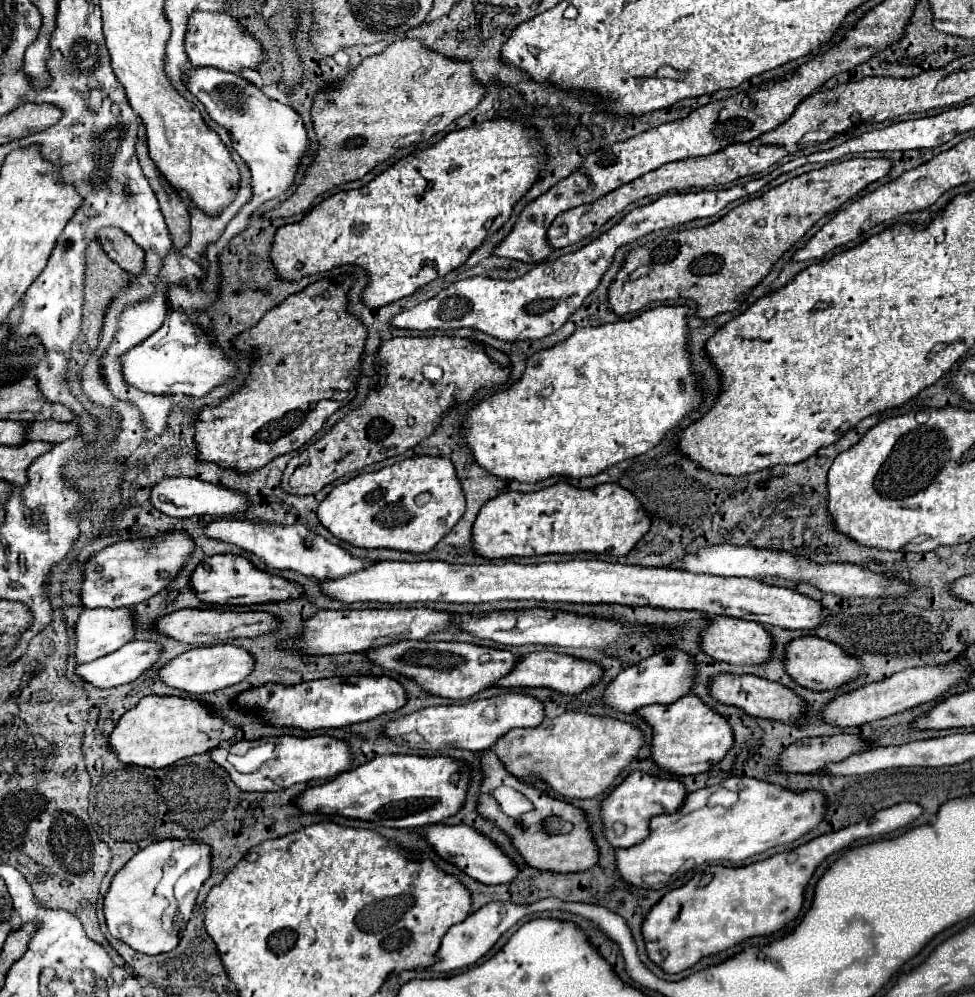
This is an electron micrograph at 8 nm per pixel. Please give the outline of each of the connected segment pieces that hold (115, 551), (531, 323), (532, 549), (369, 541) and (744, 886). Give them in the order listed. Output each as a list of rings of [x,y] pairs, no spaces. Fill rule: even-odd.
[[[166,534],[160,538],[126,540],[106,546],[92,554],[84,564],[84,580],[80,590],[82,604],[84,608],[136,606],[166,588],[168,582],[178,576],[182,564],[188,562],[192,552],[194,542],[188,534]]]
[[[732,186],[728,190],[702,190],[688,194],[664,194],[648,206],[634,208],[616,226],[600,234],[596,240],[584,248],[564,254],[556,260],[542,262],[534,266],[528,274],[516,280],[492,280],[484,276],[474,276],[460,280],[438,296],[420,302],[418,306],[396,314],[390,320],[392,328],[400,330],[448,330],[448,328],[474,328],[486,332],[498,340],[536,340],[556,332],[574,310],[578,310],[584,298],[600,284],[604,270],[608,270],[614,252],[622,244],[630,244],[648,232],[678,226],[694,218],[706,218],[718,214],[728,202],[746,196],[742,186]]]
[[[558,482],[554,486],[542,488],[538,492],[520,494],[520,492],[506,492],[498,494],[496,498],[488,500],[472,526],[472,548],[482,558],[512,558],[512,556],[540,556],[540,554],[604,554],[610,552],[612,556],[626,556],[634,544],[648,532],[650,520],[640,510],[640,502],[628,494],[622,486],[616,484],[600,484],[592,490],[574,488],[566,482]]]
[[[416,456],[402,462],[396,462],[394,466],[386,466],[378,472],[364,472],[356,478],[336,486],[318,506],[316,516],[324,528],[328,528],[338,540],[348,542],[358,548],[390,548],[400,552],[412,552],[412,554],[424,554],[452,530],[452,526],[460,520],[460,514],[464,514],[464,492],[460,490],[460,482],[456,482],[456,470],[452,470],[452,462],[448,458],[440,456]],[[428,492],[430,500],[422,506],[416,504],[416,496]]]
[[[894,804],[886,810],[876,812],[876,816],[870,820],[862,820],[842,830],[822,834],[790,852],[782,852],[748,866],[724,868],[718,864],[696,872],[684,886],[666,892],[644,918],[642,936],[648,958],[664,972],[676,974],[694,966],[700,958],[722,952],[742,940],[778,932],[798,916],[804,902],[804,888],[812,878],[816,866],[826,856],[842,850],[854,840],[904,828],[914,822],[920,812],[922,808],[918,804]],[[662,950],[666,950],[668,956],[662,956]]]

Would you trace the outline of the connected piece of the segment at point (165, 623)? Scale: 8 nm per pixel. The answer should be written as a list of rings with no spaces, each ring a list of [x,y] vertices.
[[[186,608],[172,614],[166,614],[154,622],[154,630],[162,636],[174,638],[178,642],[186,642],[192,646],[208,646],[220,644],[232,638],[256,638],[260,634],[272,632],[278,628],[278,622],[268,612],[218,612],[218,610],[196,610]]]

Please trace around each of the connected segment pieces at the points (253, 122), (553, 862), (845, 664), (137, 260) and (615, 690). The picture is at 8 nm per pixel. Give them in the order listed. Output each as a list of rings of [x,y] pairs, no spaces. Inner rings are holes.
[[[212,66],[194,68],[186,76],[184,84],[204,104],[208,116],[216,124],[228,130],[234,150],[250,168],[252,200],[244,204],[236,214],[242,220],[246,220],[250,218],[254,208],[258,208],[270,198],[282,196],[288,190],[288,186],[294,182],[300,156],[308,148],[308,138],[306,138],[306,128],[302,124],[302,118],[294,112],[294,108],[268,98],[254,84],[246,82],[242,76]],[[230,96],[240,96],[238,104],[230,106]]]
[[[492,750],[476,752],[476,756],[480,758],[480,768],[484,774],[482,784],[492,784],[492,788],[510,786],[534,804],[532,812],[516,818],[522,834],[514,838],[514,848],[520,852],[520,856],[524,858],[524,862],[528,866],[532,866],[536,870],[564,874],[564,872],[582,872],[596,864],[596,858],[598,858],[596,844],[592,842],[592,834],[588,830],[588,822],[586,822],[582,810],[574,808],[572,804],[554,800],[554,798],[546,796],[544,792],[540,792],[538,788],[524,786],[524,782],[516,782],[516,778],[512,778],[512,774],[504,772],[504,766],[500,766],[500,760],[496,758],[496,754],[492,754]],[[554,824],[556,824],[556,828],[554,828]]]
[[[800,636],[784,646],[786,652],[786,674],[808,690],[832,690],[850,682],[858,672],[860,664],[856,658],[844,654],[840,646],[832,646],[832,642],[816,638],[816,636]]]
[[[102,228],[96,236],[104,252],[128,274],[140,274],[140,270],[144,270],[144,250],[140,250],[126,232],[120,228]]]
[[[664,650],[660,654],[650,656],[642,664],[622,670],[606,686],[602,704],[612,710],[618,710],[618,712],[634,712],[648,704],[670,704],[670,702],[682,698],[684,694],[688,694],[688,690],[692,686],[692,672],[694,672],[694,664],[688,654],[684,654],[680,650]]]

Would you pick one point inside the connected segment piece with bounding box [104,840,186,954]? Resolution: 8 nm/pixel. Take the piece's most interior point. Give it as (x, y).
(133, 913)

